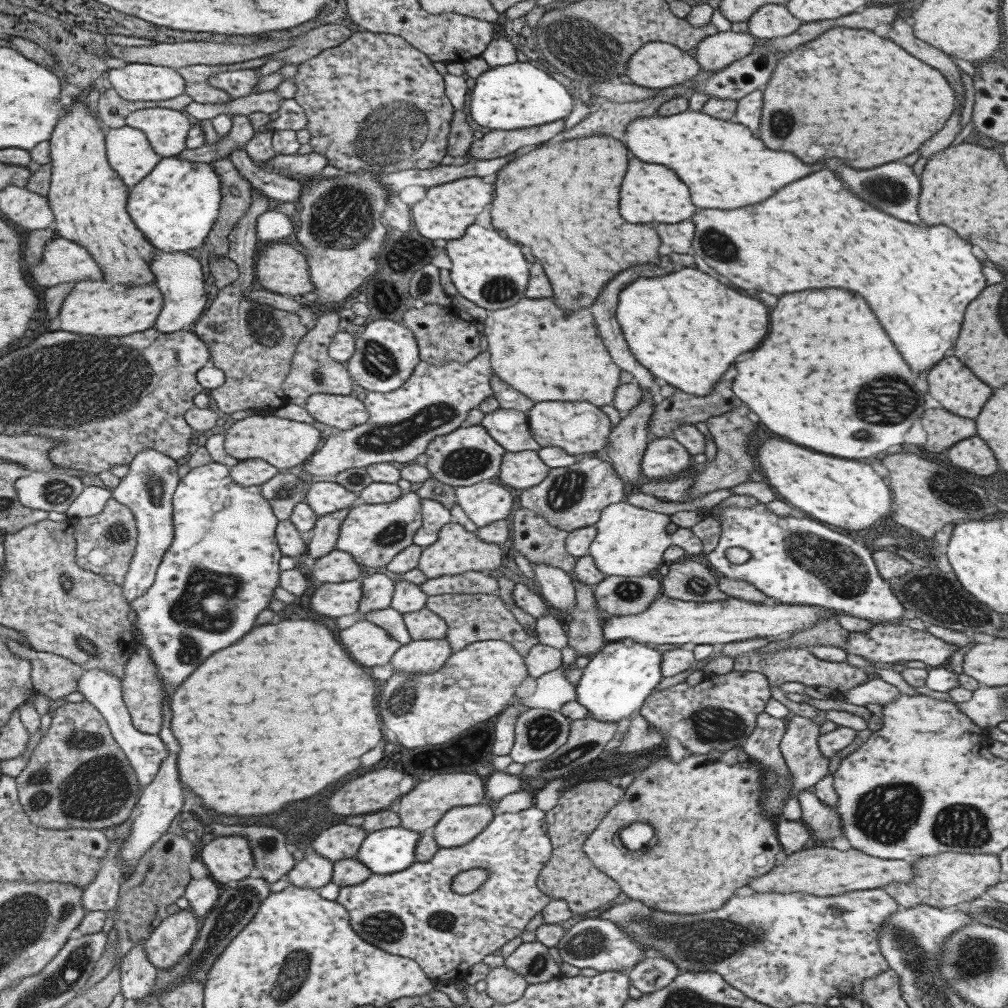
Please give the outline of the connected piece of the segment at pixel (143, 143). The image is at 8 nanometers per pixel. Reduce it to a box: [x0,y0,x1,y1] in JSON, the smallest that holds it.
[104,126,160,188]

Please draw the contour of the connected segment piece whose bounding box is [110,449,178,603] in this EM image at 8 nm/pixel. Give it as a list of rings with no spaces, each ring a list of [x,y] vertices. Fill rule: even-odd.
[[[143,449],[129,461],[125,476],[110,489],[111,497],[133,513],[136,524],[135,550],[123,584],[120,585],[121,594],[127,603],[139,598],[151,586],[157,565],[173,539],[171,501],[178,483],[176,461],[155,449]]]

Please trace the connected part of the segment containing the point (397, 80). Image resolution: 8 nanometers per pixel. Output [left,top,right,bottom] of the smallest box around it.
[292,29,453,174]

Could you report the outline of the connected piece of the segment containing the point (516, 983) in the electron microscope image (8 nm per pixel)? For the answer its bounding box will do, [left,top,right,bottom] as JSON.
[484,966,527,1004]

